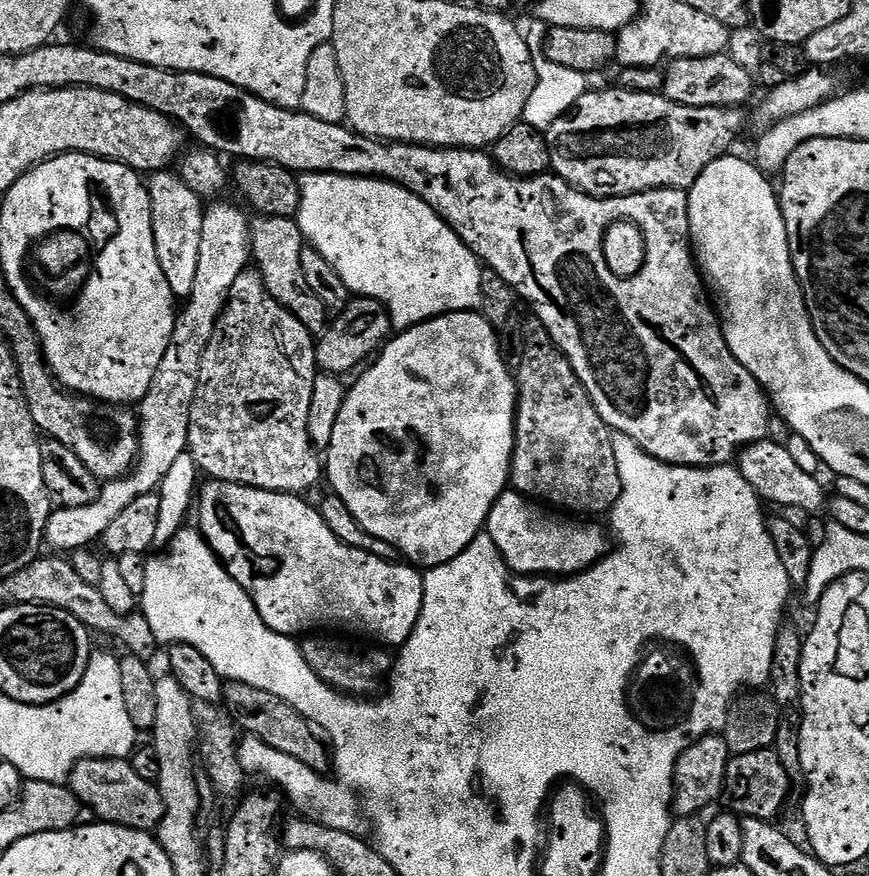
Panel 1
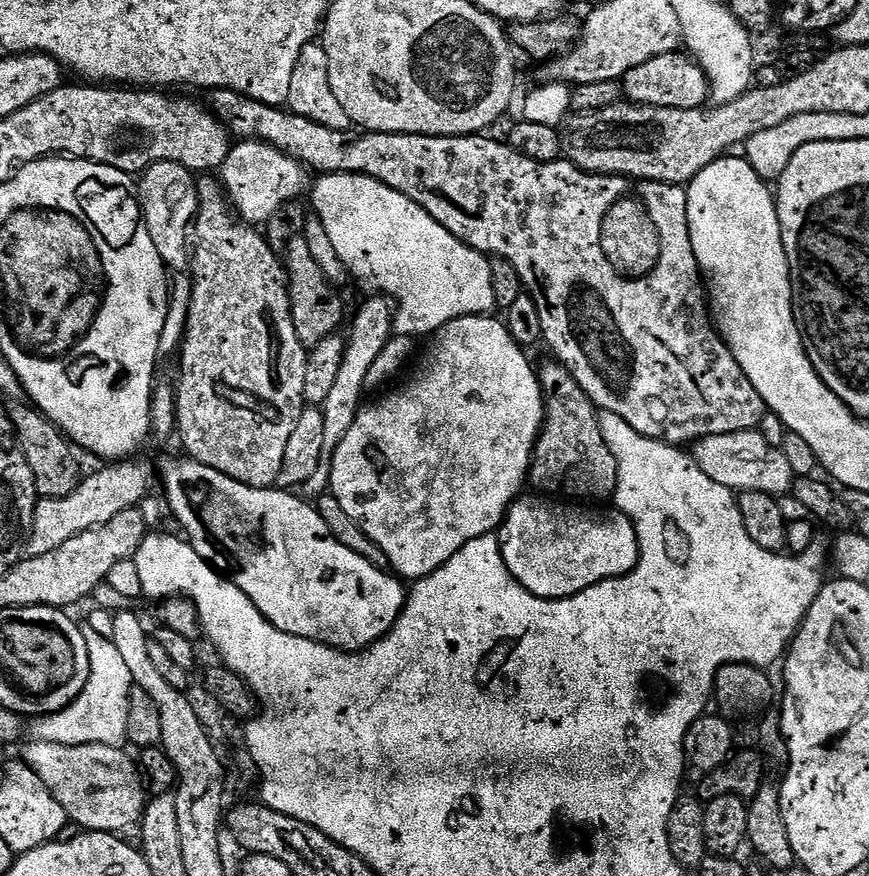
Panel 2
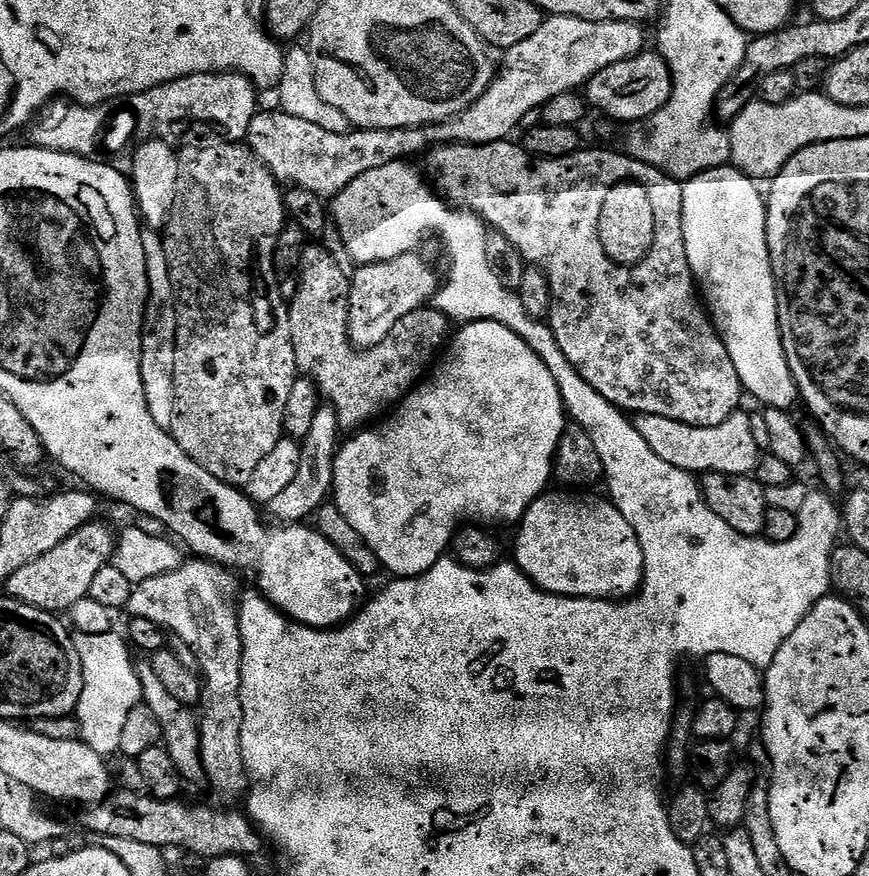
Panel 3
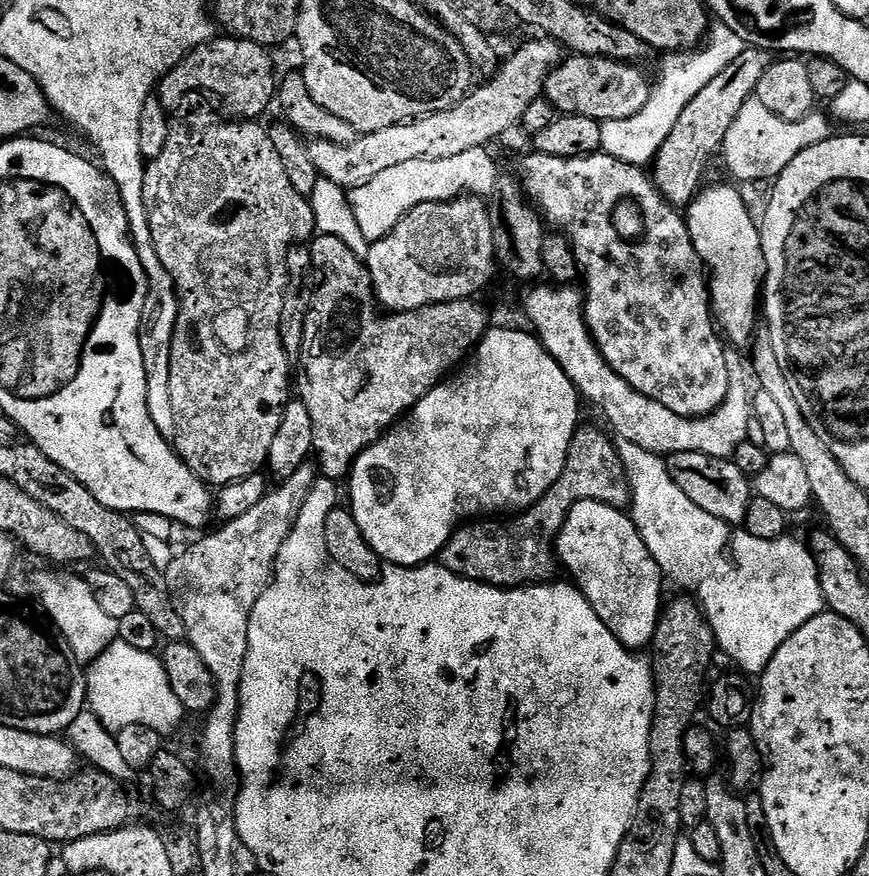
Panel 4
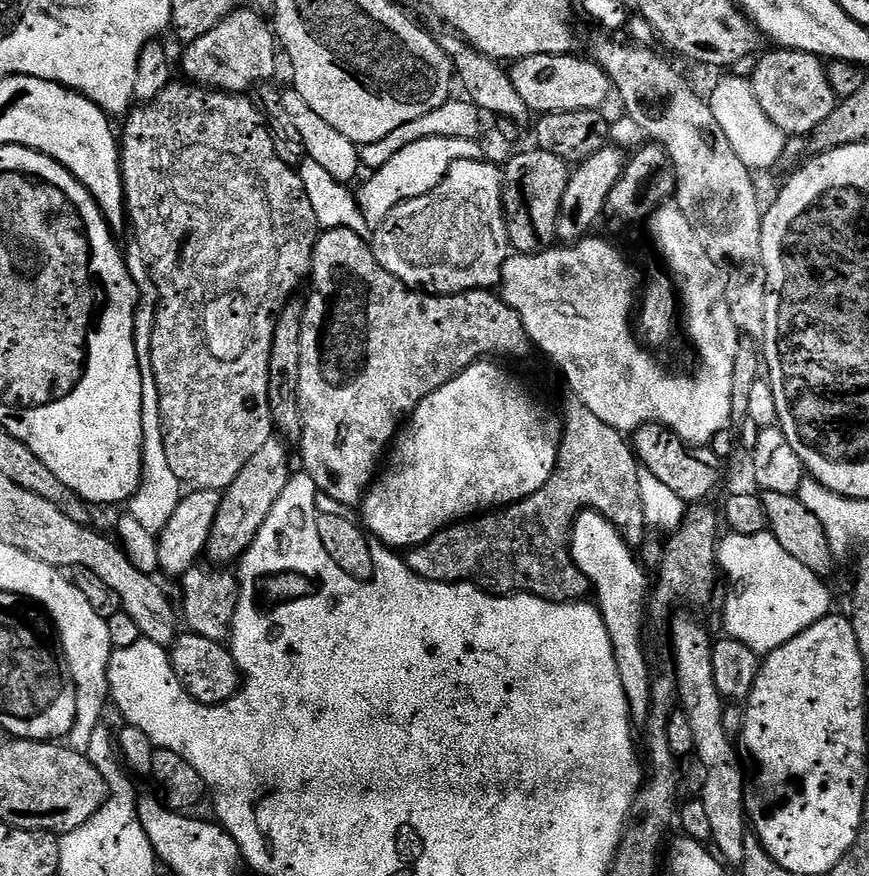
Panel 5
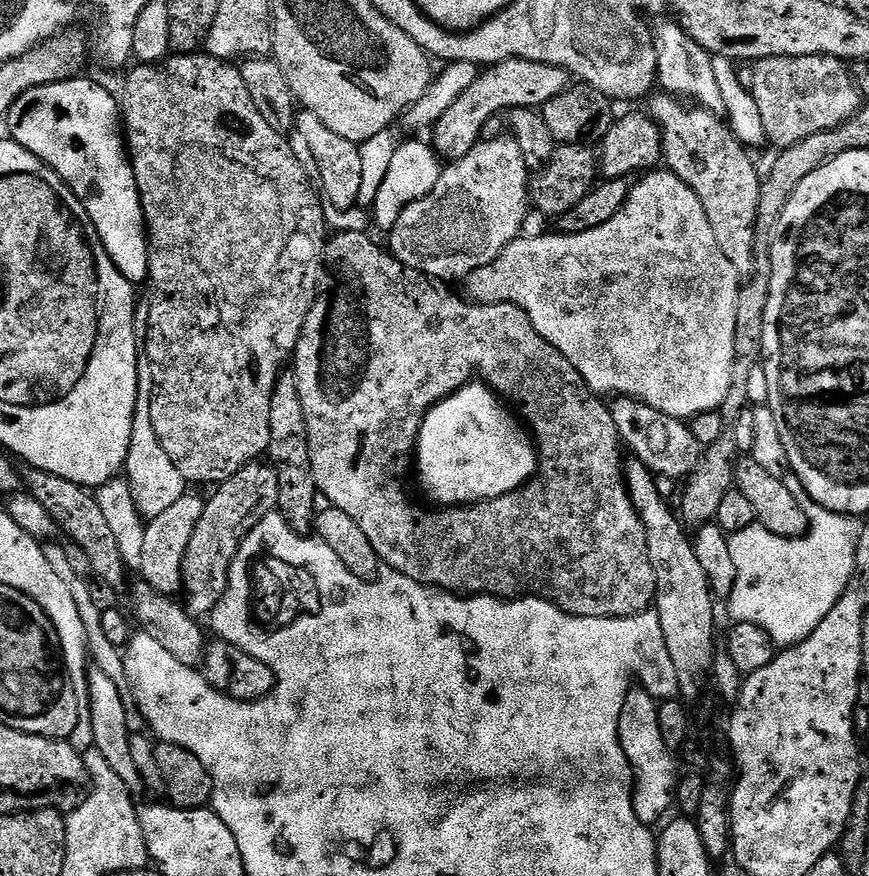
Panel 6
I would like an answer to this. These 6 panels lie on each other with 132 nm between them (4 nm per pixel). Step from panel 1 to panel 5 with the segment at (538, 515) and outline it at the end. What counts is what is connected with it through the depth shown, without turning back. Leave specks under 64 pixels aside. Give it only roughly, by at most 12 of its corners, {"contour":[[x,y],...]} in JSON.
{"contour":[[581,512],[572,560],[604,619],[620,688],[648,723],[650,576],[601,512]]}

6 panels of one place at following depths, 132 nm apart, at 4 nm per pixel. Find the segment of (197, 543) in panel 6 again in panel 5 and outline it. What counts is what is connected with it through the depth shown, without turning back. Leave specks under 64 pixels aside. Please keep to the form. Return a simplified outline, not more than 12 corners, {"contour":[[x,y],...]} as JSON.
{"contour":[[273,438],[223,493],[206,560],[239,561],[286,490]]}

